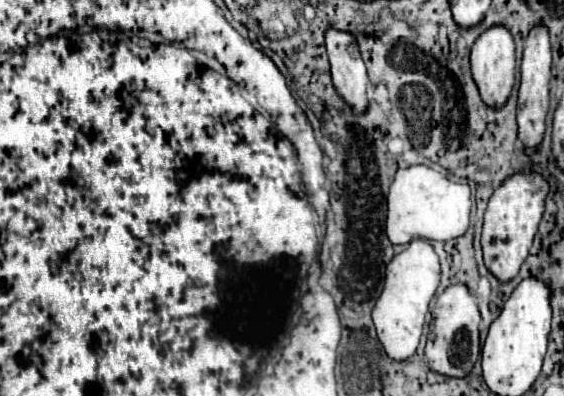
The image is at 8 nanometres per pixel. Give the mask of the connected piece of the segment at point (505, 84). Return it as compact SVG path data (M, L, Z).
M491 26L475 40L471 48L471 72L485 104L503 106L515 84L515 42L507 26Z

